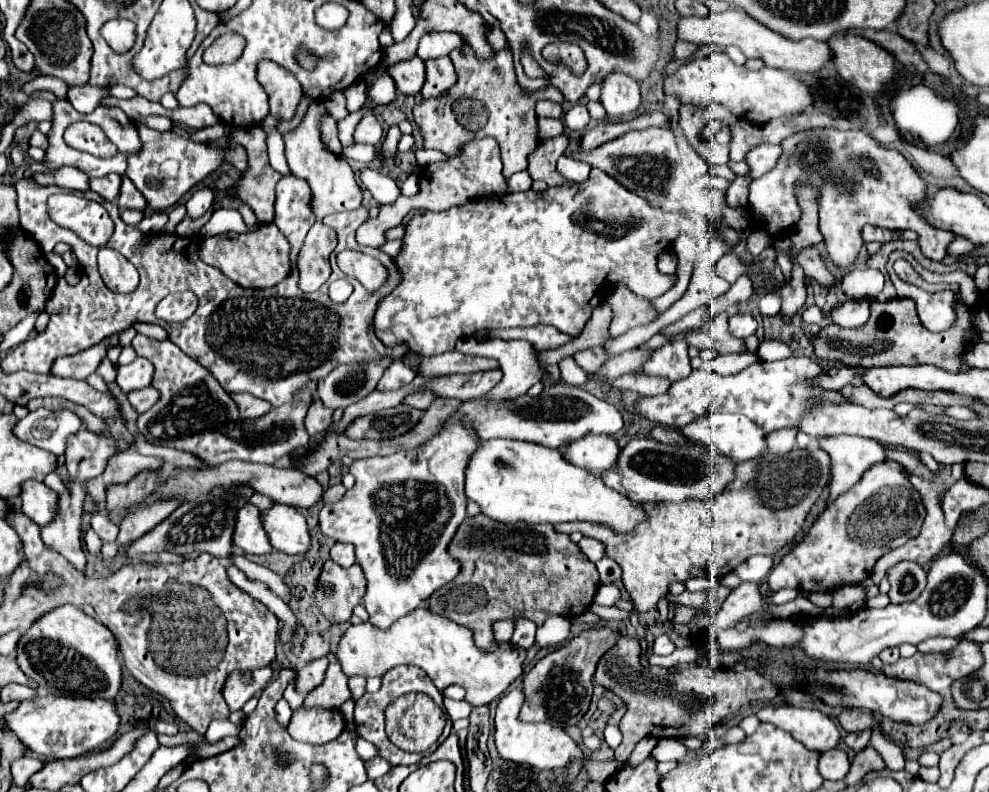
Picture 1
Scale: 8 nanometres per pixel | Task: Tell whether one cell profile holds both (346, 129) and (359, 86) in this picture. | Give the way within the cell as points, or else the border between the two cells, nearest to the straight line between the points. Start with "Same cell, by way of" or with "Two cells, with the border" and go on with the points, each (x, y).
Two cells, with the border (349, 113), (358, 112), (359, 110), (361, 110), (361, 108), (363, 108), (367, 100)

